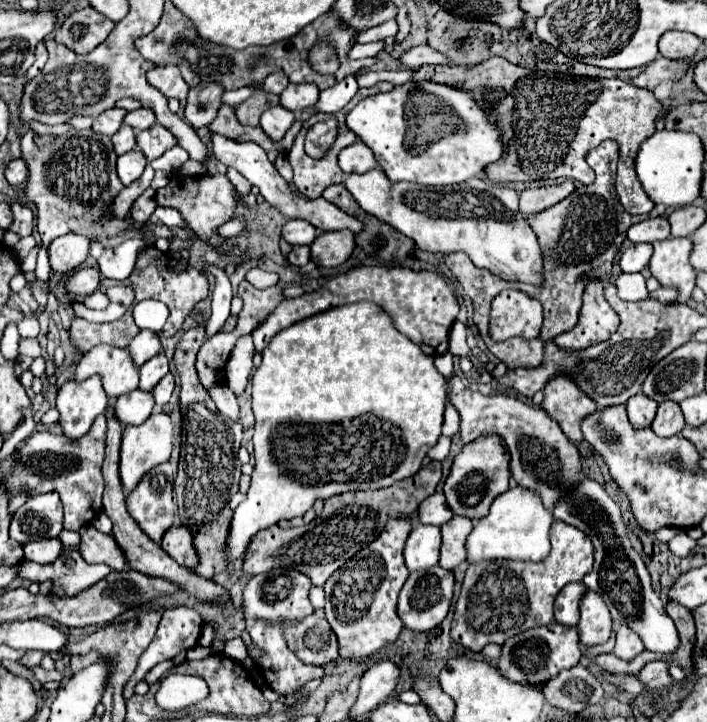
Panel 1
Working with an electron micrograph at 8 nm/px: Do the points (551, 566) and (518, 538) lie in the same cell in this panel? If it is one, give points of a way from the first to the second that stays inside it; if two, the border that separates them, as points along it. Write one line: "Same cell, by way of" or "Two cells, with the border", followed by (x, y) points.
Two cells, with the border (469, 565), (497, 560), (543, 561), (551, 551), (549, 530), (555, 520)

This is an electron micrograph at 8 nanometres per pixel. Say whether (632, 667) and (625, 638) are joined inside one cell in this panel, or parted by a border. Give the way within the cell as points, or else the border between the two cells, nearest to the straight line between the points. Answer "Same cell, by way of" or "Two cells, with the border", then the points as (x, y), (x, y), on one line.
Two cells, with the border (613, 652), (617, 658), (623, 659), (624, 661), (629, 661), (635, 659), (640, 653), (643, 653), (645, 650)

